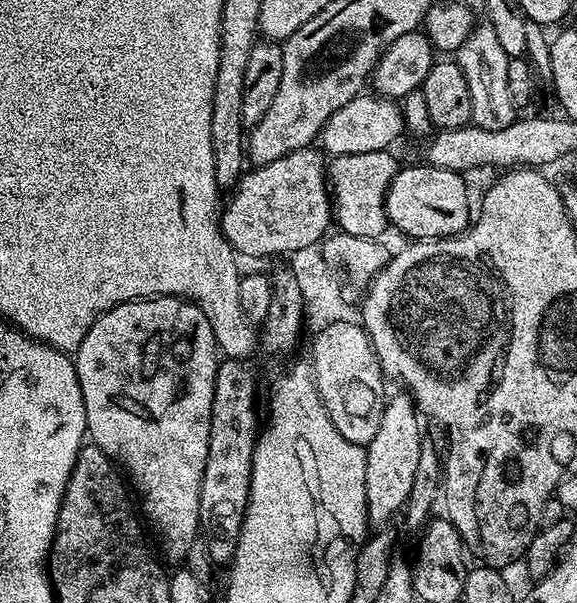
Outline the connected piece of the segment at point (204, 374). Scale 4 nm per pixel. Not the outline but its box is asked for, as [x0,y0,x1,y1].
[73,295,221,561]

